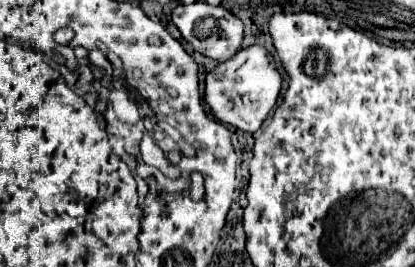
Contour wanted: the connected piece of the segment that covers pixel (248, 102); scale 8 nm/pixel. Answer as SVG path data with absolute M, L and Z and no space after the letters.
M259 44L241 48L233 58L217 64L205 78L205 104L213 116L239 130L255 132L271 112L281 92L281 72L275 66L273 56Z

